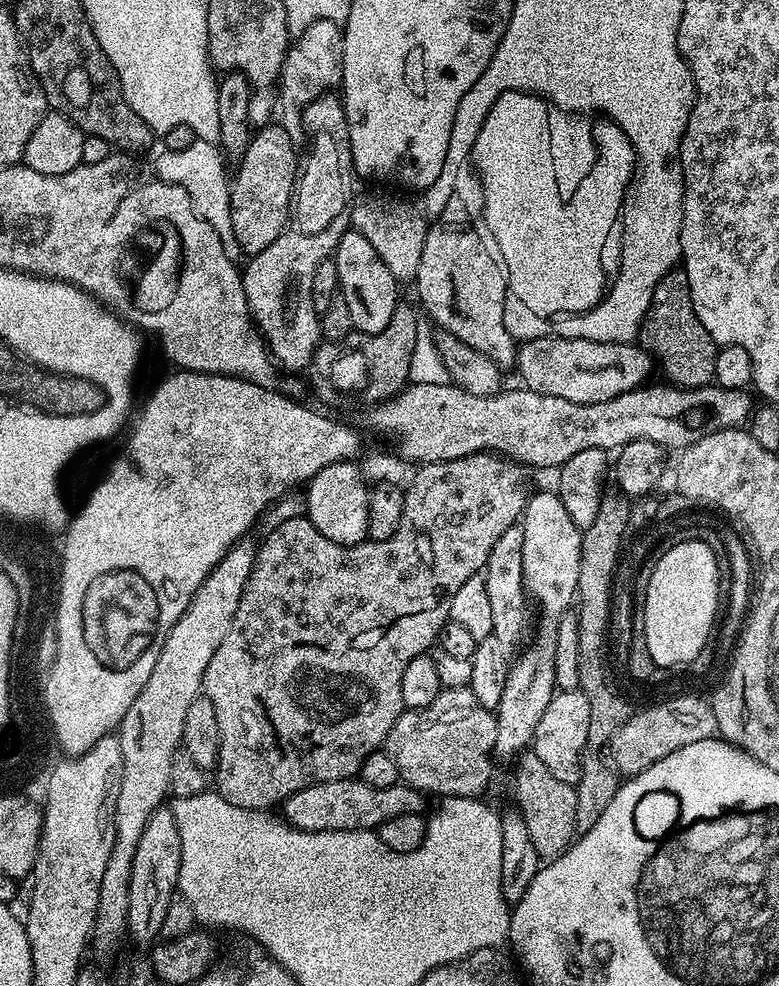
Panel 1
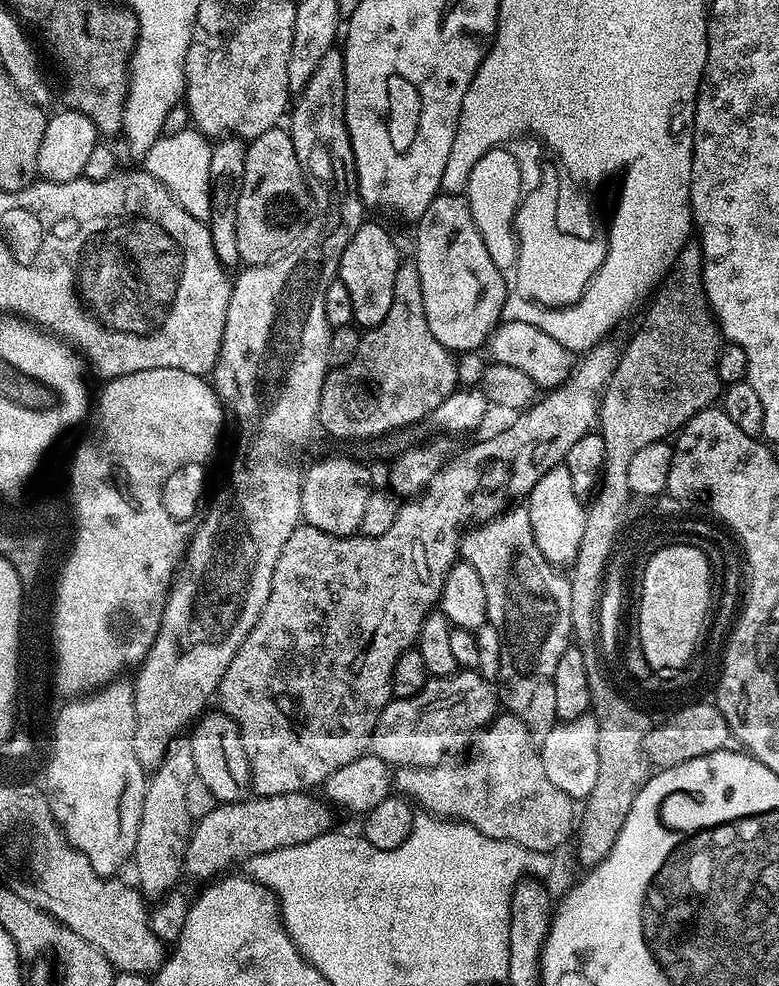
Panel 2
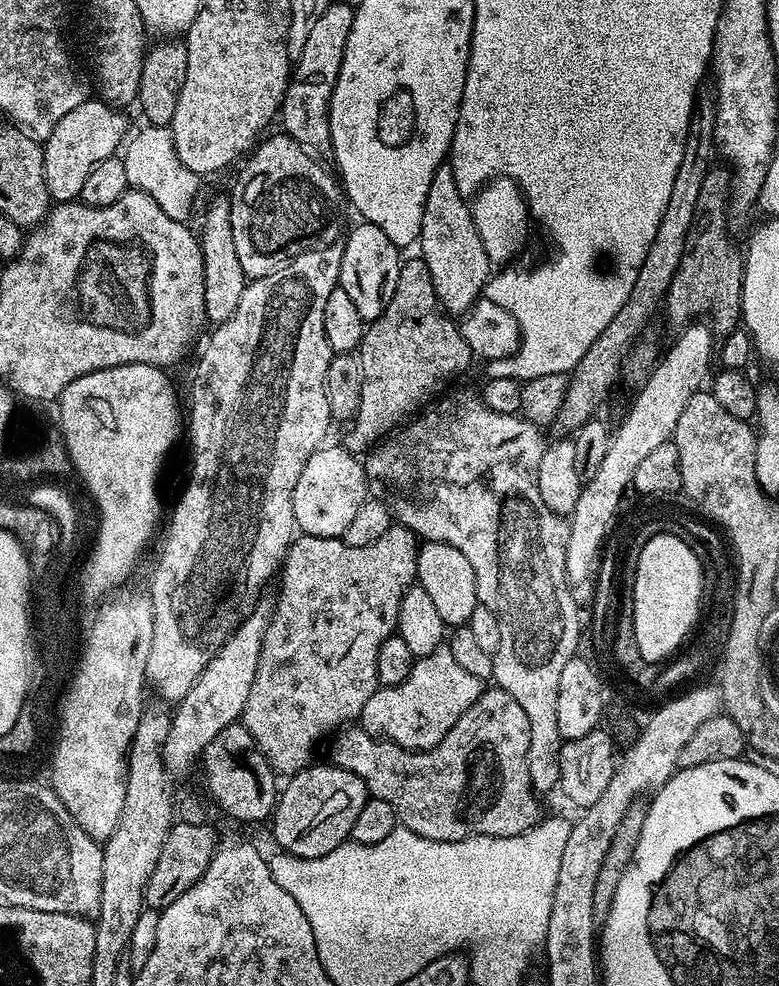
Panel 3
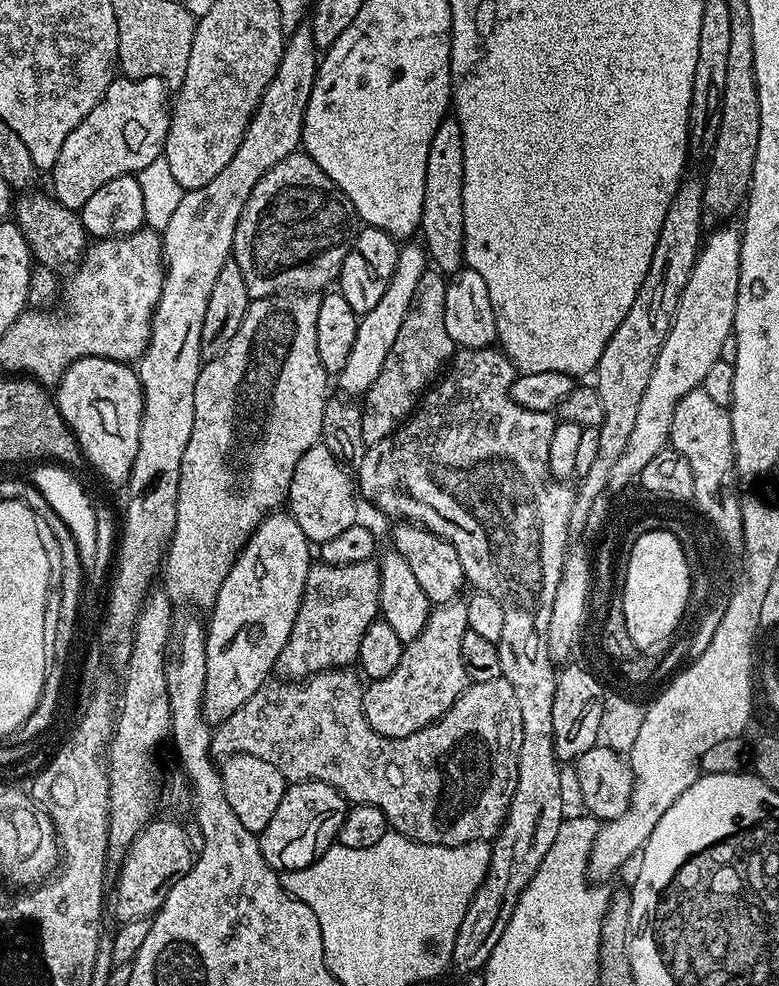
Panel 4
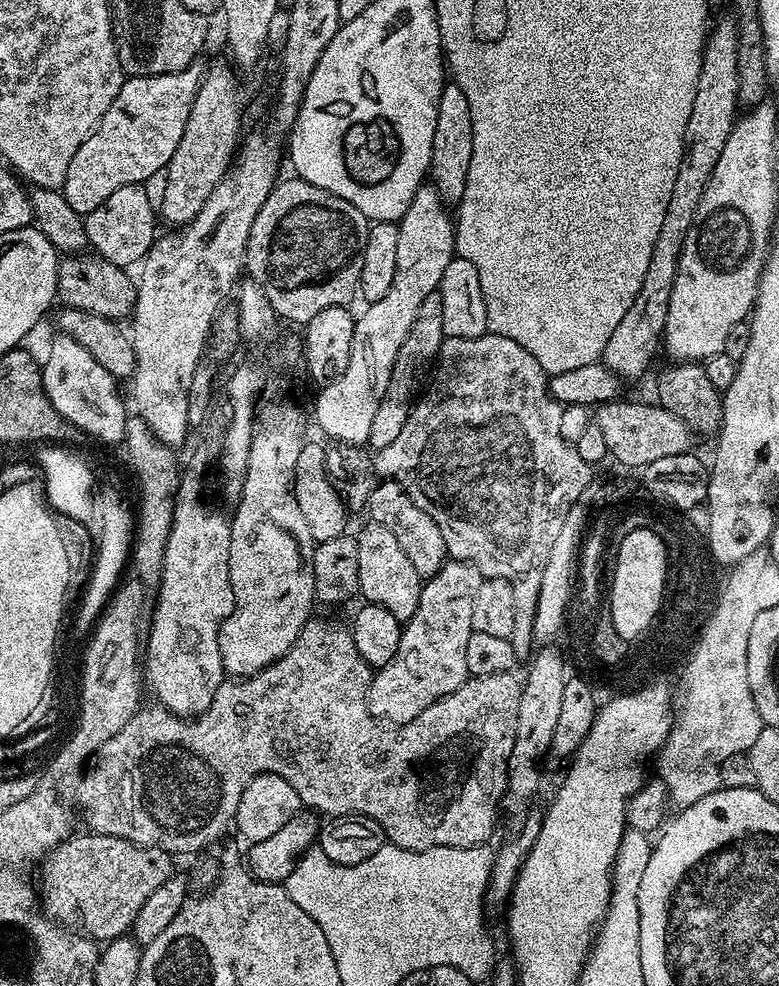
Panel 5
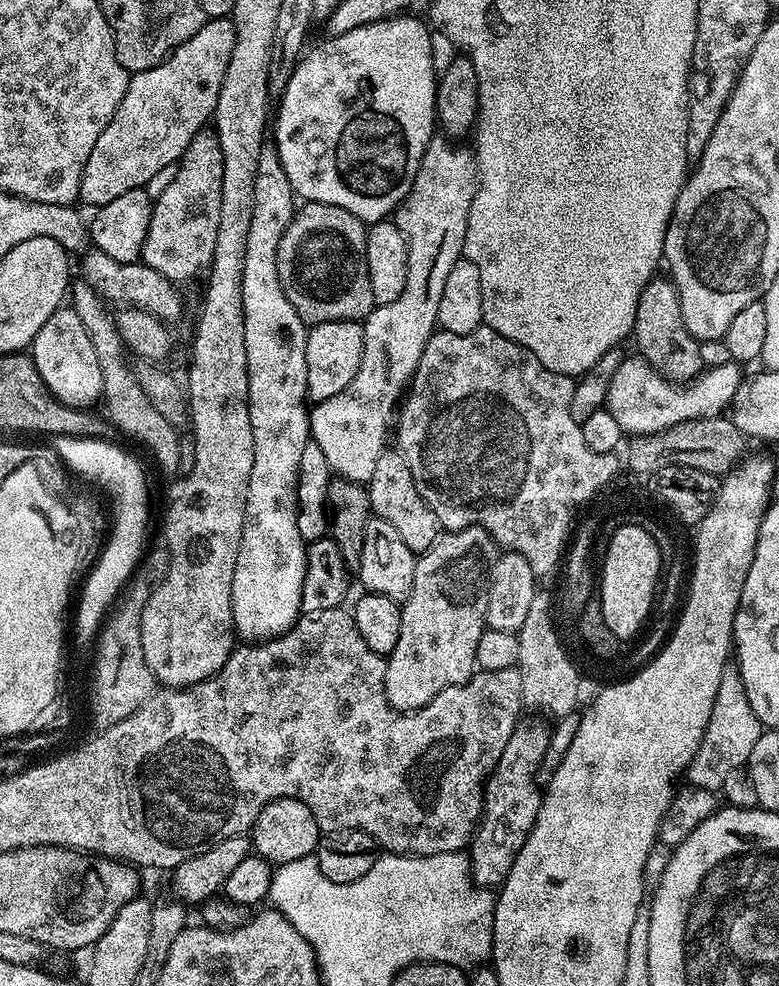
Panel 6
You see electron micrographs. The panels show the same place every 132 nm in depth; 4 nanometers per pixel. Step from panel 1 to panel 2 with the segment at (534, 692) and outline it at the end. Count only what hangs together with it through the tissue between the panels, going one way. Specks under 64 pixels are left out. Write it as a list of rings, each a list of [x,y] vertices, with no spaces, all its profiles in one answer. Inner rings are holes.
[[[566,465],[554,466],[554,470],[542,474],[542,478],[538,478],[536,485],[528,491],[526,507],[530,514],[530,526],[534,530],[534,542],[538,542],[538,550],[542,550],[542,554],[551,564],[557,566],[571,565],[573,558],[578,556],[578,546],[585,543],[586,540],[584,534],[586,504],[581,497],[574,494],[574,486],[570,483],[570,470]]]

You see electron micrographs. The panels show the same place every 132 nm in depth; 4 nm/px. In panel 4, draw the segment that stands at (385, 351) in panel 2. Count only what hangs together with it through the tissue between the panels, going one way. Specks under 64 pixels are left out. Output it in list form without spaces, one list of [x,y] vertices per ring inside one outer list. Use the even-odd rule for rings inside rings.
[[[429,268],[422,274],[418,293],[420,316],[410,314],[404,319],[398,338],[394,338],[394,346],[390,346],[390,354],[386,354],[382,374],[374,378],[370,390],[362,397],[362,438],[365,445],[386,438],[413,415],[426,389],[455,355],[456,347],[447,333],[445,322],[446,290],[447,279],[443,273]]]

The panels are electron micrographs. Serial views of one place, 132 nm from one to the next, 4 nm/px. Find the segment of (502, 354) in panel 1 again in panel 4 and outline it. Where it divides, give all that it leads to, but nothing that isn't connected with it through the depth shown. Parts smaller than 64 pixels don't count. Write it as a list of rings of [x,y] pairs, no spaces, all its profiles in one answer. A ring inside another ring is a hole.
[[[445,118],[434,134],[434,142],[430,142],[430,154],[426,158],[426,190],[419,231],[424,232],[423,247],[426,249],[431,263],[441,273],[455,274],[464,264],[464,219],[462,218],[462,174],[464,159],[462,158],[462,126],[454,118]]]

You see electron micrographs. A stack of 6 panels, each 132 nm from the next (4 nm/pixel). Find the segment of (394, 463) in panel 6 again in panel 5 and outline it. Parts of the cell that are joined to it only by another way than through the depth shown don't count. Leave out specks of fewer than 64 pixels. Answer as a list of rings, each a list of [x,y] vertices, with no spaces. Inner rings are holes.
[[[380,480],[377,483],[368,499],[366,512],[367,515],[372,515],[369,516],[371,523],[386,526],[386,530],[390,530],[394,538],[398,538],[402,551],[408,555],[410,563],[414,565],[414,570],[418,570],[421,578],[433,576],[438,574],[438,570],[442,570],[442,566],[449,559],[446,538],[442,538],[438,522],[434,522],[434,518],[430,518],[426,510],[418,510],[418,506],[414,506],[414,498],[410,498],[410,494],[402,490],[397,480]]]

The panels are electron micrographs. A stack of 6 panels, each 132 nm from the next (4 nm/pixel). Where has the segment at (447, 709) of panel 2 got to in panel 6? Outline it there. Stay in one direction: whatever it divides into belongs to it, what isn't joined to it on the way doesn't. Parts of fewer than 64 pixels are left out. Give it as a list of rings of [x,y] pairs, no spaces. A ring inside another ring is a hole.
[[[471,524],[457,532],[445,531],[434,542],[434,546],[430,546],[430,550],[417,555],[414,586],[402,601],[400,609],[402,631],[398,634],[398,646],[394,646],[384,666],[384,693],[390,706],[397,712],[414,712],[426,706],[438,698],[442,690],[464,684],[477,671],[478,638],[482,638],[486,627],[488,577],[492,575],[492,563],[497,555],[496,541],[479,524]]]

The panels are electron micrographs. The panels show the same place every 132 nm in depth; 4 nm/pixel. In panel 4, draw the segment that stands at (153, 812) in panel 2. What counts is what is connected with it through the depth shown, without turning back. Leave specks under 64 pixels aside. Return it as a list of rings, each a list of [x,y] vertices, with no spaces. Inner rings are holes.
[[[287,511],[269,512],[267,518],[248,539],[230,574],[226,574],[226,582],[222,582],[218,590],[216,600],[210,609],[212,617],[206,620],[204,716],[209,724],[219,726],[226,718],[230,718],[230,714],[234,714],[238,706],[254,698],[254,694],[273,675],[278,654],[282,654],[282,646],[286,646],[290,630],[294,630],[294,618],[298,618],[300,613],[306,578],[313,563],[314,552],[310,547],[310,541],[306,538],[306,534],[302,534],[302,526],[298,526],[296,519]]]

